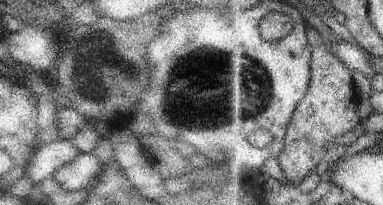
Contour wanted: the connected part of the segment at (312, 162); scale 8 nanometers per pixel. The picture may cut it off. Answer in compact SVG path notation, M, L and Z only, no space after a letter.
M305 17L305 25L310 35L313 49L313 81L308 96L297 107L295 115L286 133L286 146L281 152L279 162L286 178L299 185L307 179L308 175L317 173L316 168L327 151L335 145L335 139L355 131L363 118L359 116L361 97L358 85L353 78L353 69L347 61L333 53L333 49L323 41L320 32Z

